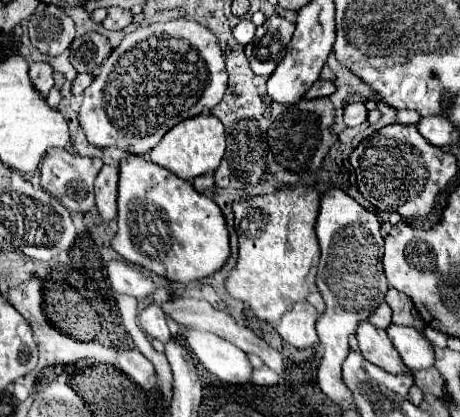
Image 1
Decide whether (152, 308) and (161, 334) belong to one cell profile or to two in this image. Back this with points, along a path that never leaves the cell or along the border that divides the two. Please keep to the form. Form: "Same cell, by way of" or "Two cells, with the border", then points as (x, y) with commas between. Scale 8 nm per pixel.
Same cell, by way of (153, 322)

